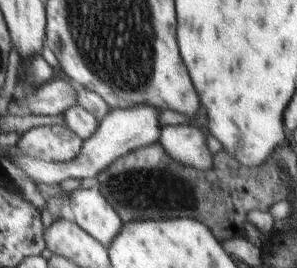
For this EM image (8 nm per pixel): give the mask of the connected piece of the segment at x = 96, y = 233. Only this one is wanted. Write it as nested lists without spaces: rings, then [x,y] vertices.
[[[96,187],[76,188],[69,197],[76,224],[108,248],[124,227],[124,219]]]

